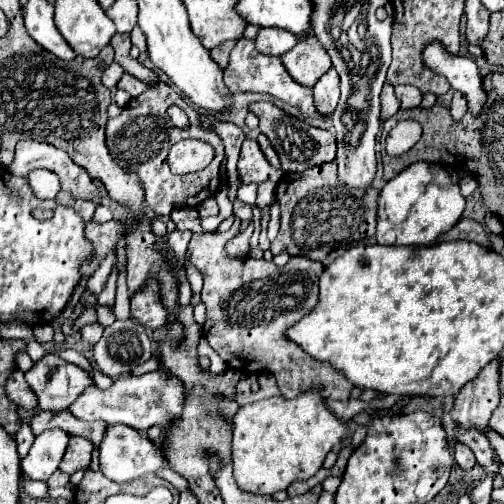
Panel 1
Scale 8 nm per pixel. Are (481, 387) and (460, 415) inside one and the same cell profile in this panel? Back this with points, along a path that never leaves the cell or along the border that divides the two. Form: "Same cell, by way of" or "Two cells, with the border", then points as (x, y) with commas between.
Same cell, by way of (472, 397), (466, 405)

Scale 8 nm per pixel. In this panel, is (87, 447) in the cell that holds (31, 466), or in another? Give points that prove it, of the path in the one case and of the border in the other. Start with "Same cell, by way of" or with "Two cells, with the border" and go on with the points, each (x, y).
Two cells, with the border (59, 470), (59, 465), (65, 454), (71, 437)

